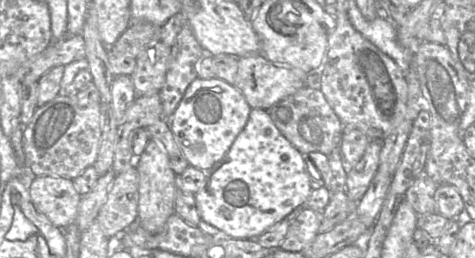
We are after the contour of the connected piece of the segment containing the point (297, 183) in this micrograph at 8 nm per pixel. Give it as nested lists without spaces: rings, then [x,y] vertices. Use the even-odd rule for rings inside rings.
[[[252,109],[248,122],[226,156],[207,173],[206,184],[195,194],[201,220],[232,239],[257,239],[284,220],[294,209],[306,205],[313,190],[304,156],[280,133],[267,111]]]

